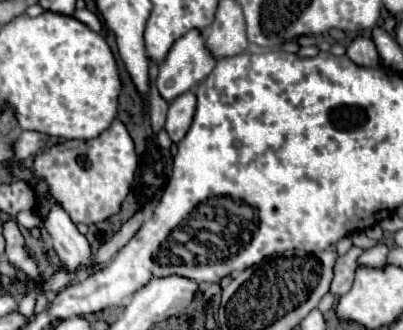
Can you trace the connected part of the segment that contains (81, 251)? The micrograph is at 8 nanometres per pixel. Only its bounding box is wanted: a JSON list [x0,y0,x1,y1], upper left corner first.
[43,199,103,275]

